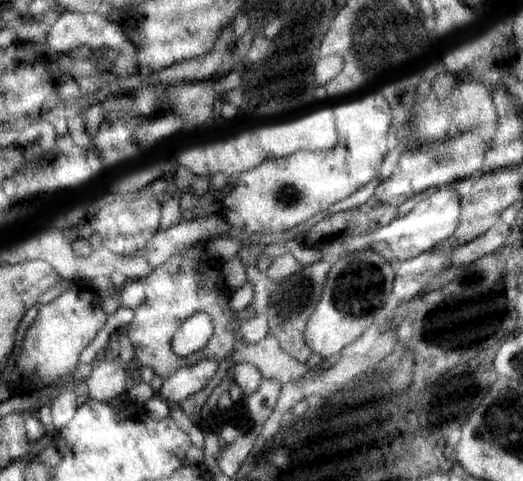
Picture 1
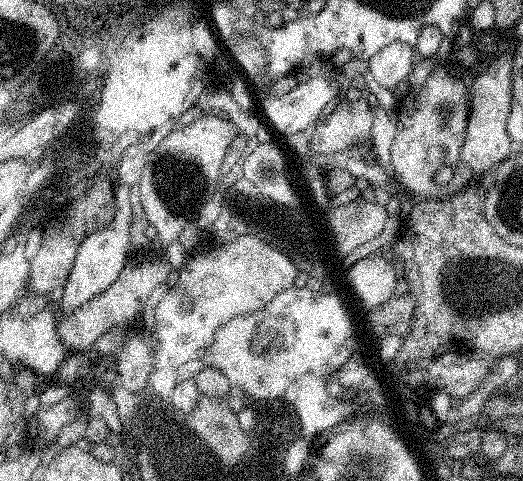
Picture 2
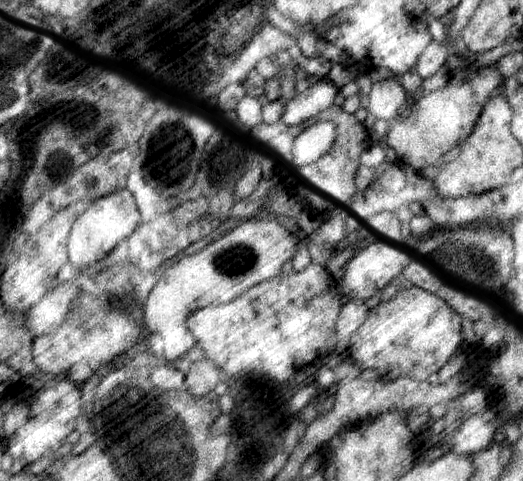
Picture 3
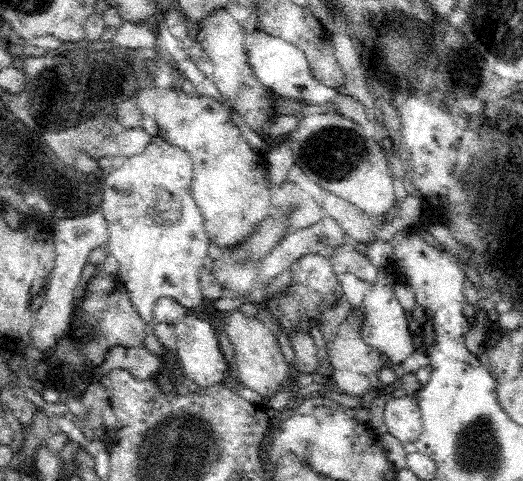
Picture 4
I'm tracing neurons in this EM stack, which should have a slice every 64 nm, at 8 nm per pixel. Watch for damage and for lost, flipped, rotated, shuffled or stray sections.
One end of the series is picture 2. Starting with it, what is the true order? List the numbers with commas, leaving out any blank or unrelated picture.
2, 4, 1, 3

